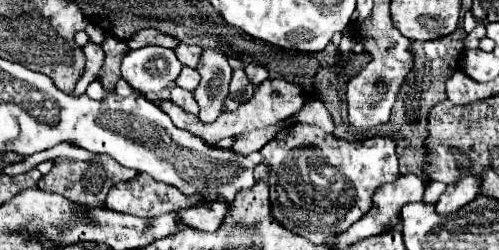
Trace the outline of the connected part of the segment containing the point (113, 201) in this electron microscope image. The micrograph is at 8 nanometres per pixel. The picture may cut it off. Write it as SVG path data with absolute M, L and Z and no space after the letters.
M137 174L131 182L113 186L105 206L115 212L153 218L165 212L179 212L183 208L195 206L199 200L199 196L187 198L183 192L175 190L175 186L155 182L147 174Z

